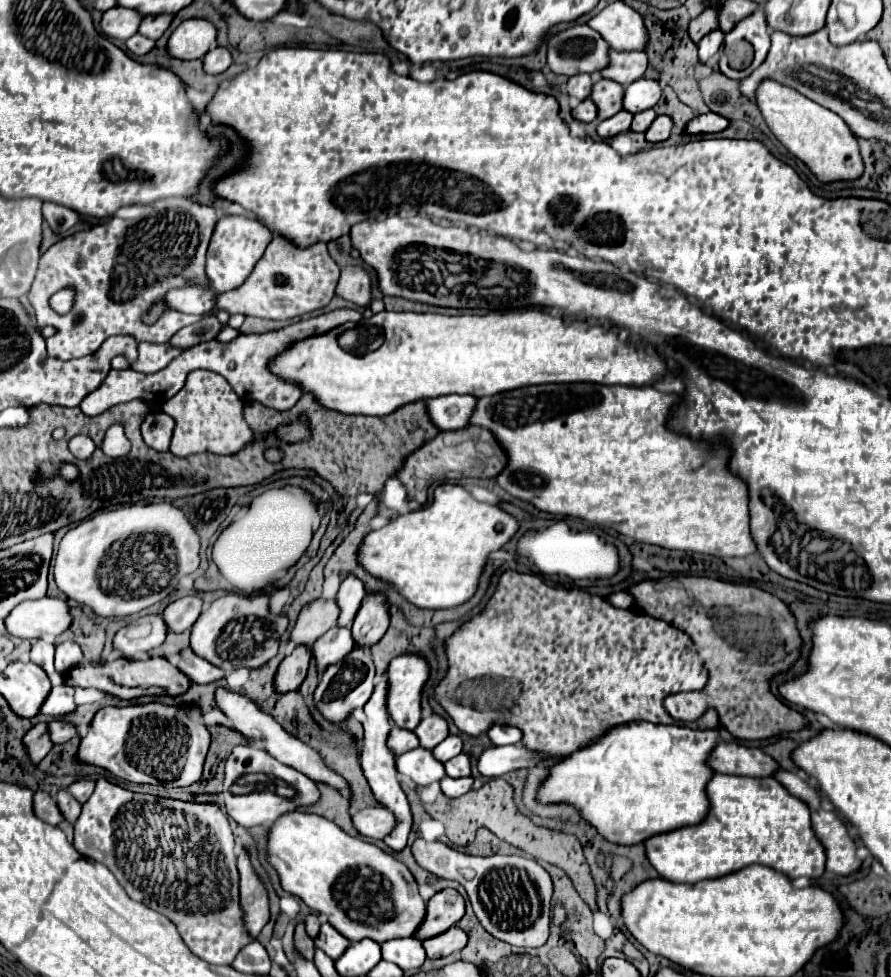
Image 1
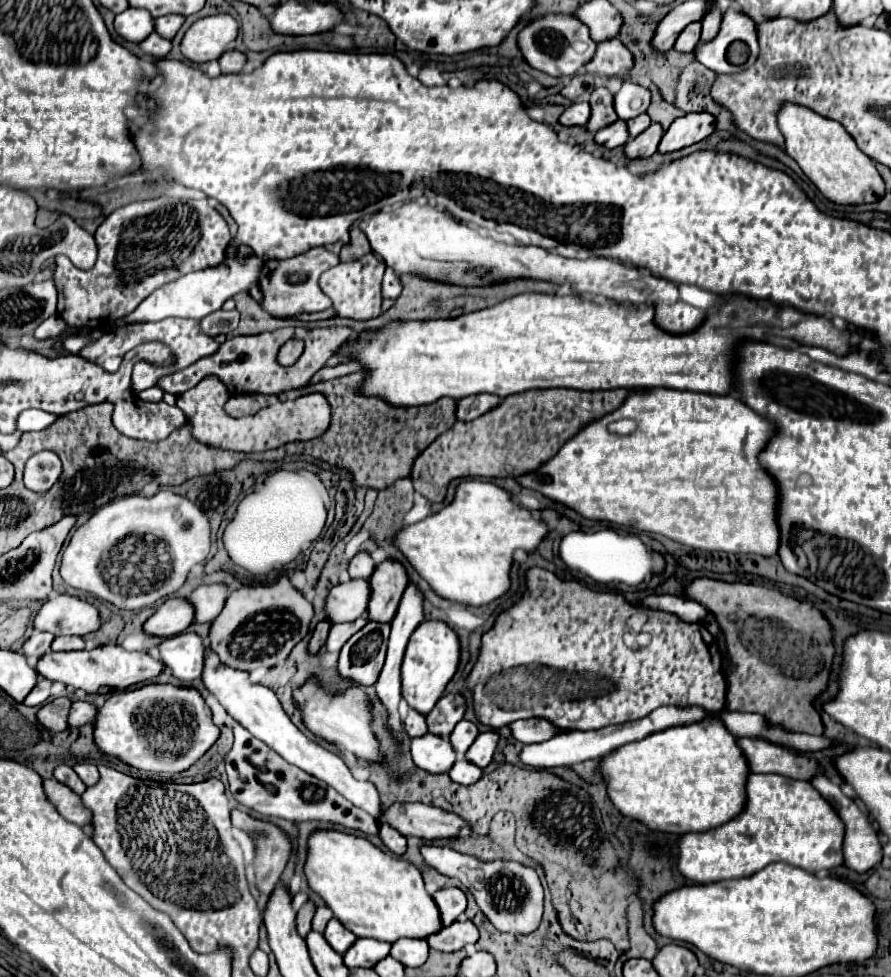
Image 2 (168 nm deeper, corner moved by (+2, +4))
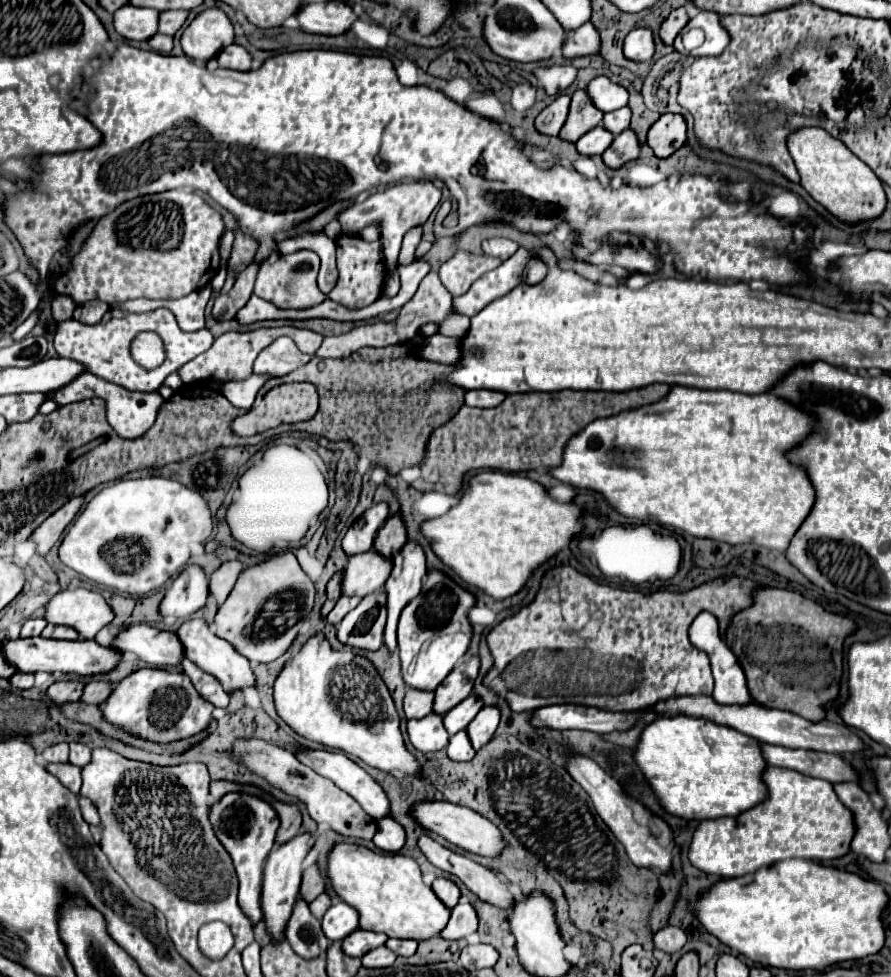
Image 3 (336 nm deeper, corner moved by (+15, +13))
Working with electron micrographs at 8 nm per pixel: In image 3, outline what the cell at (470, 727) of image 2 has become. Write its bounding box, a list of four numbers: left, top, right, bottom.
[443,697,483,735]

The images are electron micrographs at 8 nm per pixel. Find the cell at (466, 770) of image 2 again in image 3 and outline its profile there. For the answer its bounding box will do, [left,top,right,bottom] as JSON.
[445,731,475,763]

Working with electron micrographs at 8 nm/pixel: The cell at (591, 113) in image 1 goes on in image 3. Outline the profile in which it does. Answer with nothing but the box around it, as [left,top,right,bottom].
[535,95,571,135]

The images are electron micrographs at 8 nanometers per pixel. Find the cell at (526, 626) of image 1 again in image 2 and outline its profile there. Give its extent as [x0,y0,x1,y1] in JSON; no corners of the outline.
[468,568,726,730]

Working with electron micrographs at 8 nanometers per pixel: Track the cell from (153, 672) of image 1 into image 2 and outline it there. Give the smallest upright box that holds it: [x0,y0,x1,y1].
[36,646,164,694]

